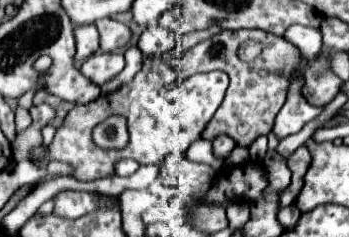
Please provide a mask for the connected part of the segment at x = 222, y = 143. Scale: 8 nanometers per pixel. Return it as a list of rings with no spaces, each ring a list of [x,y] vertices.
[[[217,137],[217,139],[213,141],[213,155],[215,155],[217,159],[225,161],[225,159],[229,157],[229,153],[233,151],[233,147],[235,147],[235,143],[231,143],[229,137]]]

